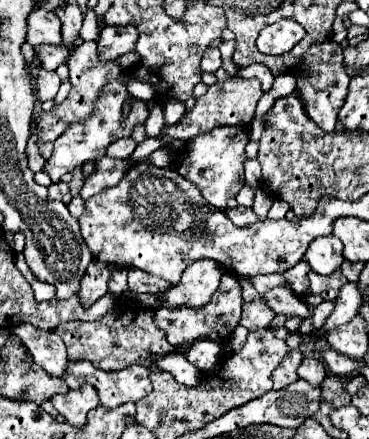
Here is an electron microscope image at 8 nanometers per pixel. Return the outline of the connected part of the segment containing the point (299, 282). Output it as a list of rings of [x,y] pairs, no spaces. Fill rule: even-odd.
[[[300,261],[292,269],[288,269],[288,273],[284,273],[284,277],[288,279],[288,283],[292,285],[292,289],[296,293],[304,295],[304,293],[308,293],[308,273],[310,273],[310,269],[308,269],[306,261]]]

